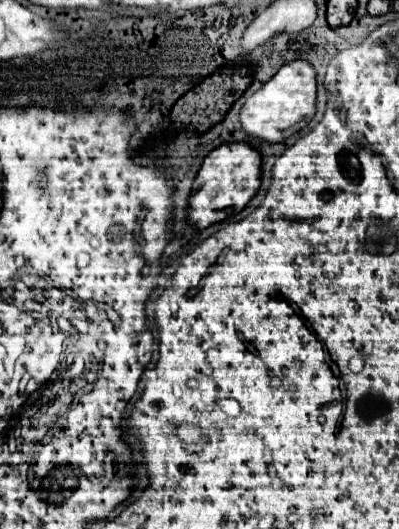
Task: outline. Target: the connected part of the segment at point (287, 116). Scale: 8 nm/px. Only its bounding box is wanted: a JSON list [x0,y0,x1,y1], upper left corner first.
[240,61,316,143]

